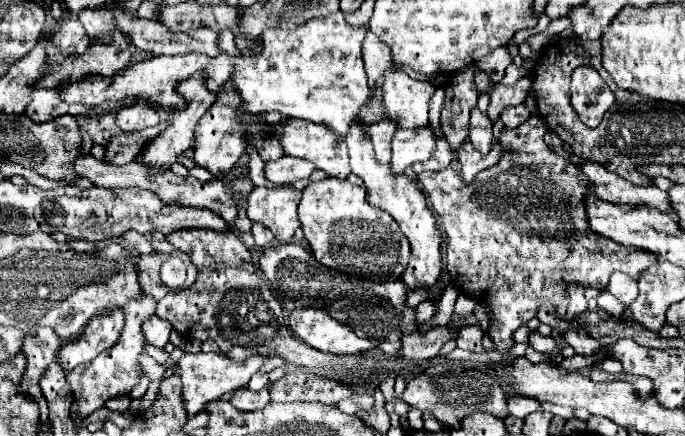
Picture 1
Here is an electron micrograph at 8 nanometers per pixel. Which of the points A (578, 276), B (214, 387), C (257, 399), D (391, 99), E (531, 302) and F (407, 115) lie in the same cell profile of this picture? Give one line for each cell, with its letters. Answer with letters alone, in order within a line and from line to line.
A E
B
C
D F

